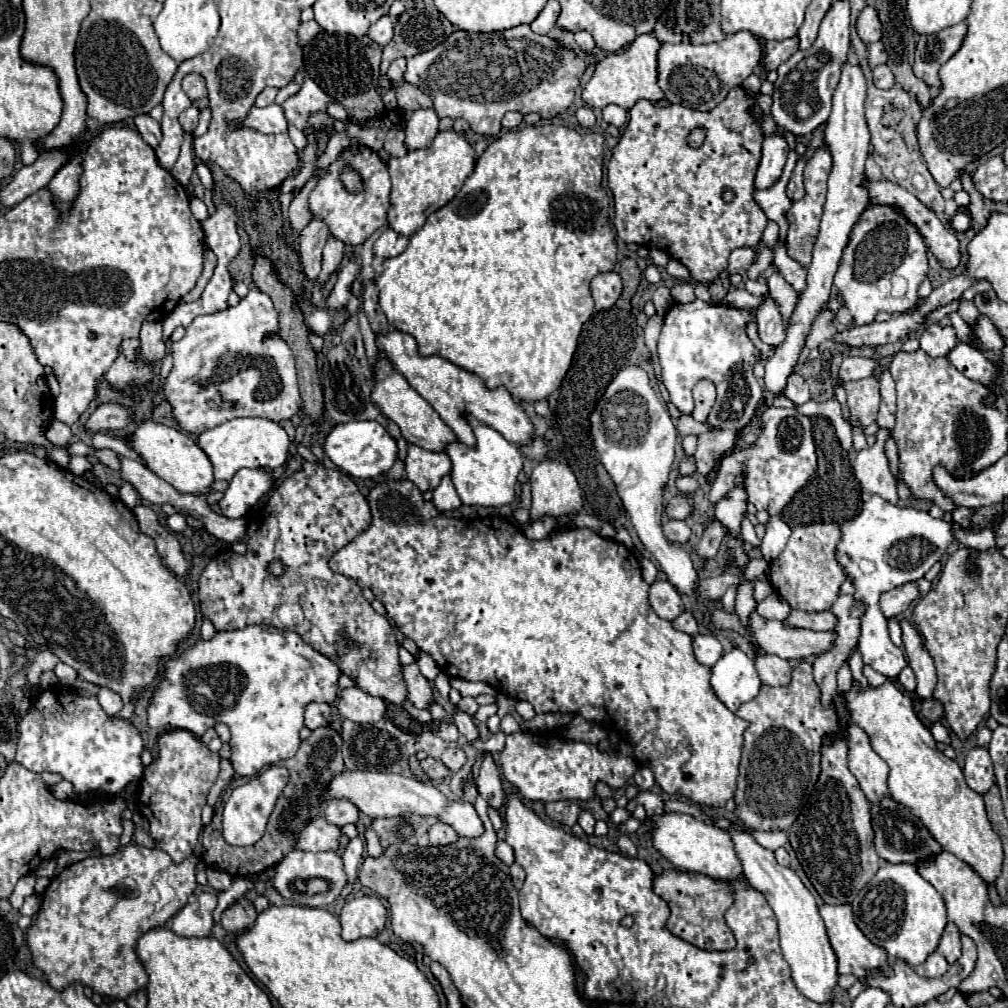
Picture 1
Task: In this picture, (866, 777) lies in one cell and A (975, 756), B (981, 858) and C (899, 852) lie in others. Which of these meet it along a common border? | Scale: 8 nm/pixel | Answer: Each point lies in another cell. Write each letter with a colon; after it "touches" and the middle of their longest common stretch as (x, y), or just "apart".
A: apart
B: touches (876, 753)
C: touches (880, 800)

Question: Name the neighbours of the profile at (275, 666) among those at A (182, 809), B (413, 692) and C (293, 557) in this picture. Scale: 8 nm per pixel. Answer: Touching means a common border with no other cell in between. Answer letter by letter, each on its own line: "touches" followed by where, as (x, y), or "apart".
A: touches (182, 728)
B: apart
C: touches (293, 631)

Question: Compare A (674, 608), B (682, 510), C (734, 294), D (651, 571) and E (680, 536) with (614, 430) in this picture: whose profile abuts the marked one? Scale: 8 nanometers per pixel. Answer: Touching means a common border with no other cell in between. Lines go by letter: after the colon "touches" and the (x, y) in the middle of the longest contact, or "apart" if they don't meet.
A: touches (674, 587)
B: touches (663, 507)
C: apart
D: touches (654, 561)
E: touches (667, 537)

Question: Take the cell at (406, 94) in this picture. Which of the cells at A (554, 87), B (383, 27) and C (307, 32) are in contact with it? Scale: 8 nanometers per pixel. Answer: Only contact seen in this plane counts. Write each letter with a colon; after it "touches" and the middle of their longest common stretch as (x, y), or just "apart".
A: touches (421, 90)
B: apart
C: apart

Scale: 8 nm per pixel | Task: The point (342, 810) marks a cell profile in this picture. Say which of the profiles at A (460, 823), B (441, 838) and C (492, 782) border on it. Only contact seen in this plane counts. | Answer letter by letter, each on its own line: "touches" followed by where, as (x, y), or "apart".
A: touches (346, 800)
B: apart
C: apart

